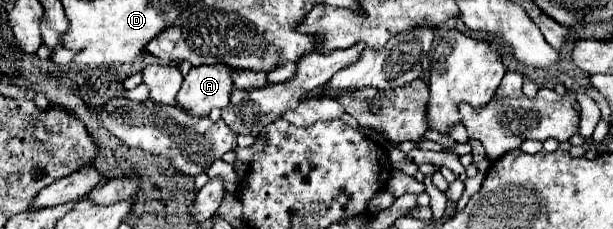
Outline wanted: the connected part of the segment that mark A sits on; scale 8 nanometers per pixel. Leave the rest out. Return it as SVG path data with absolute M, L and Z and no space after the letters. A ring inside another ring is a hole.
M224 64L192 68L182 82L178 104L198 116L208 116L212 108L228 106L234 90L232 72L234 68Z

